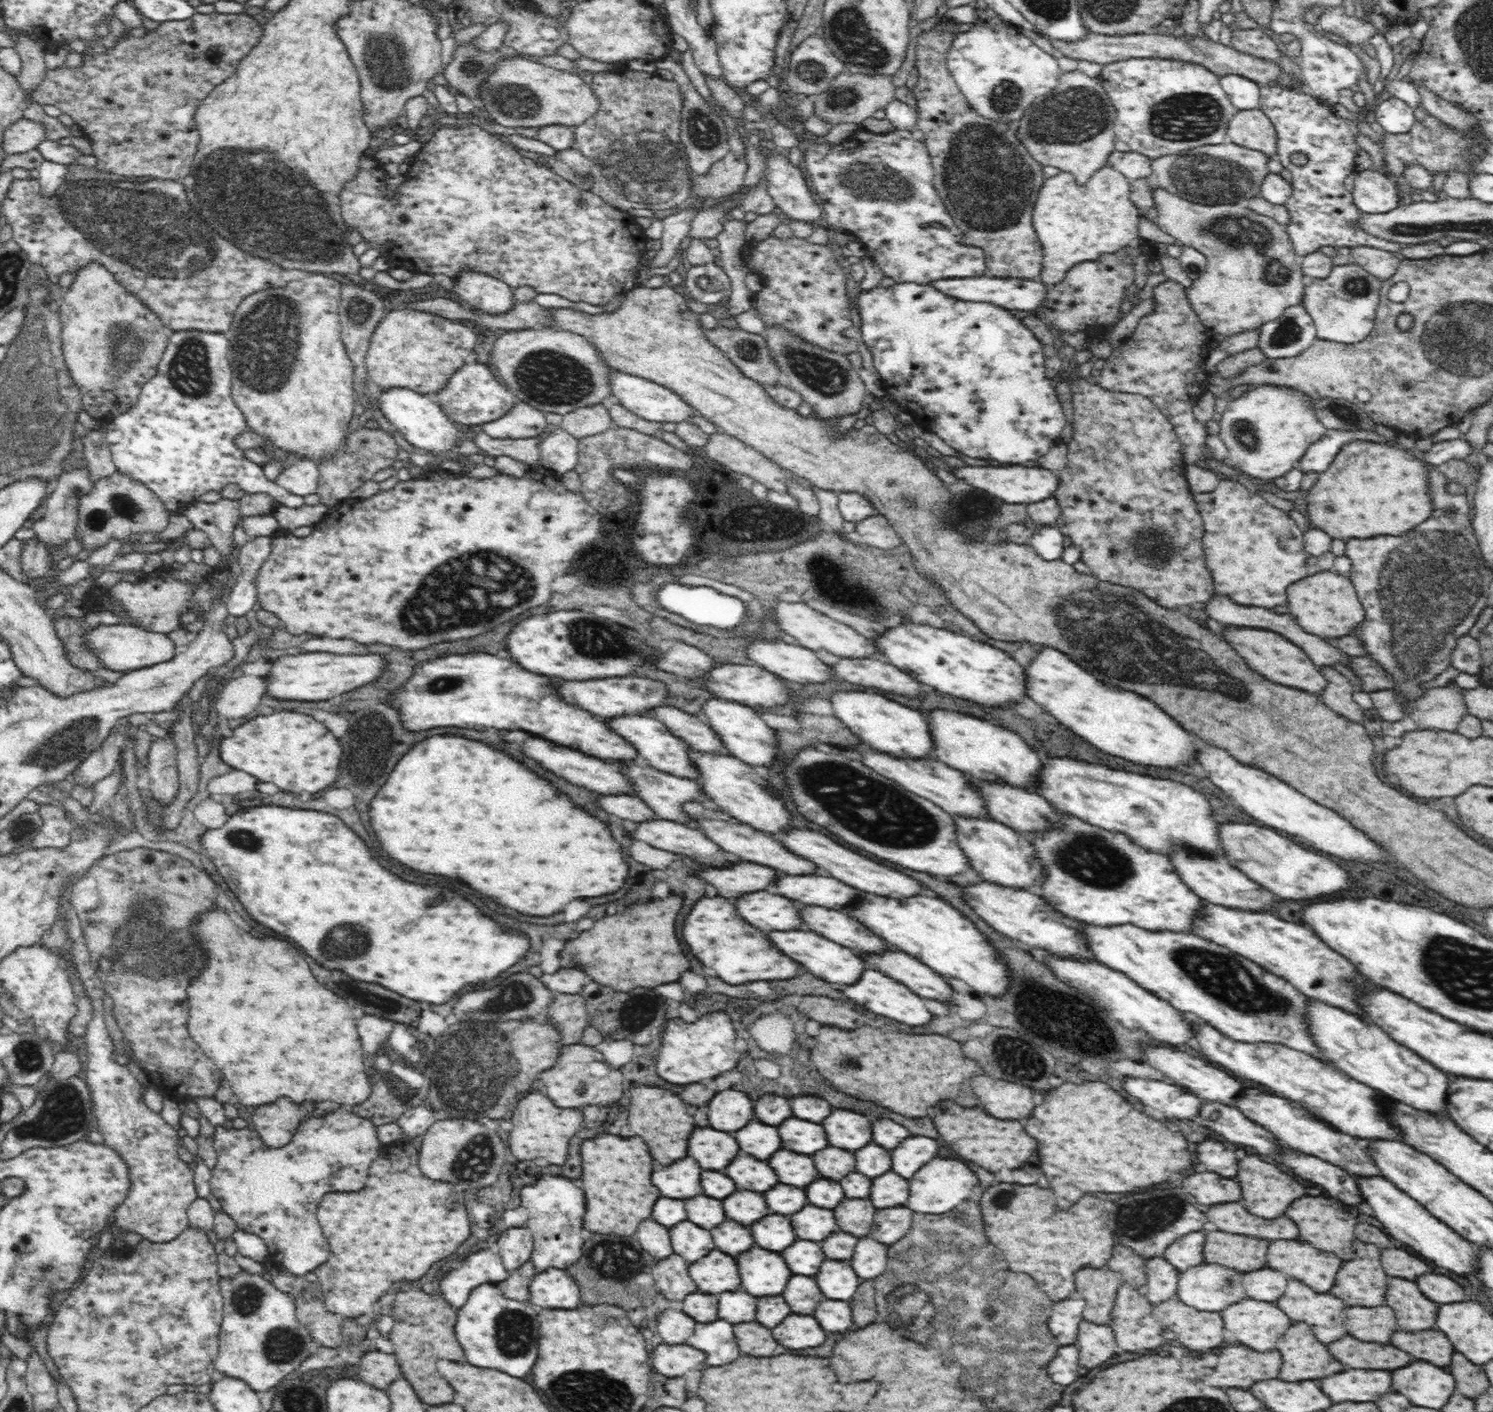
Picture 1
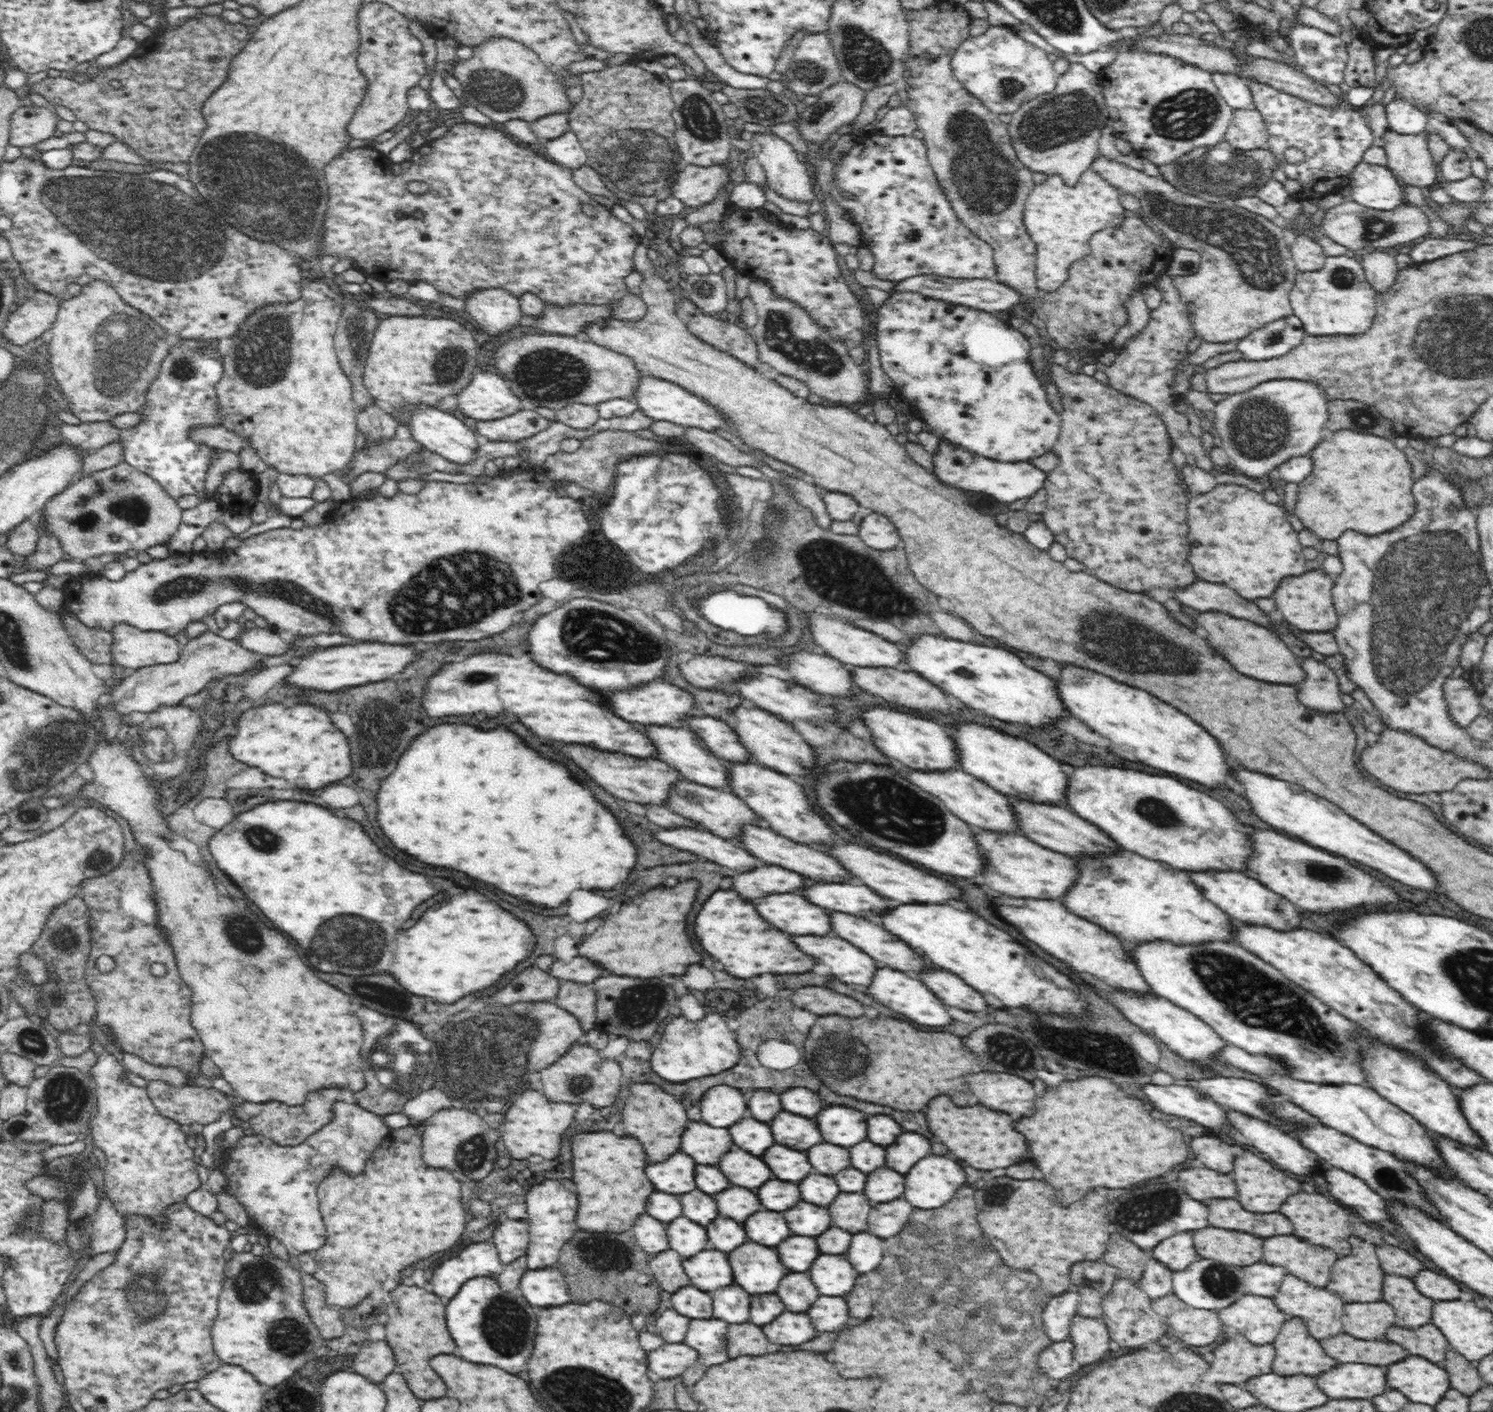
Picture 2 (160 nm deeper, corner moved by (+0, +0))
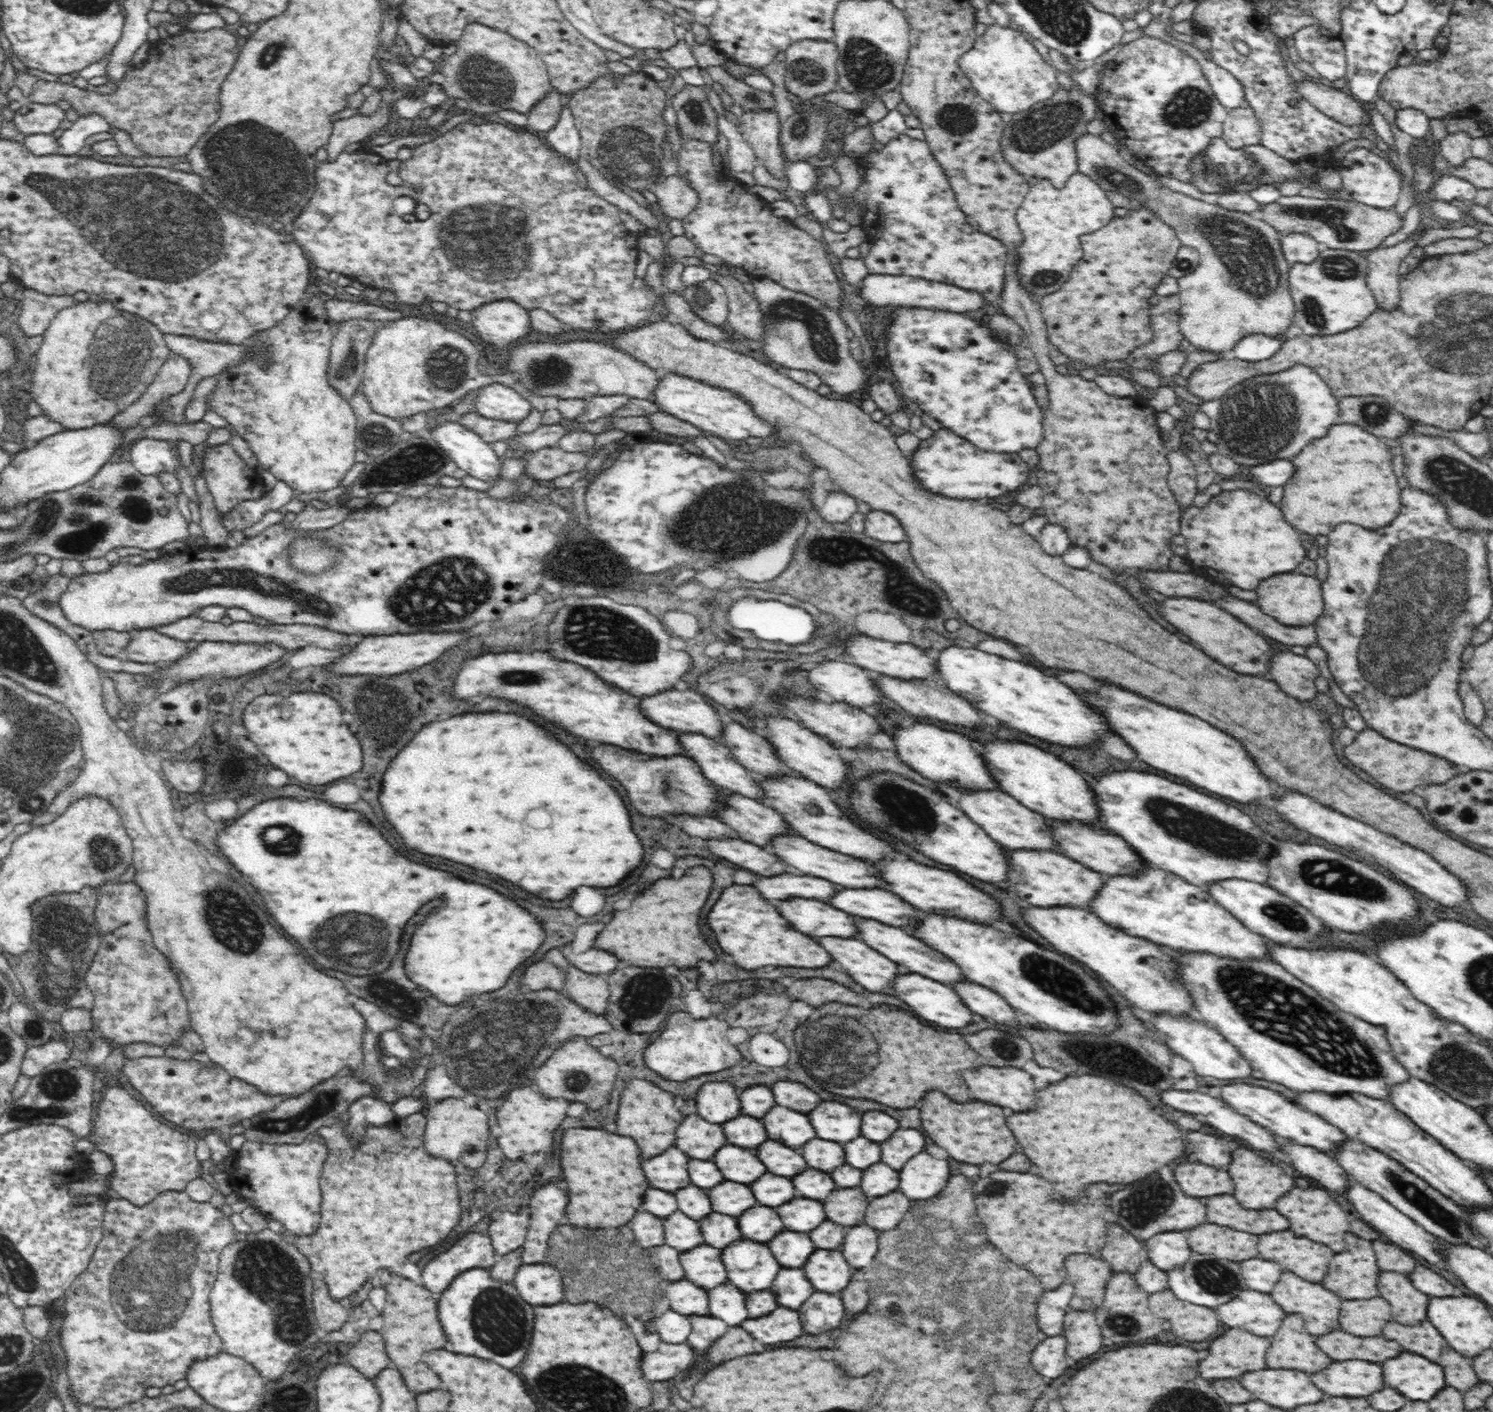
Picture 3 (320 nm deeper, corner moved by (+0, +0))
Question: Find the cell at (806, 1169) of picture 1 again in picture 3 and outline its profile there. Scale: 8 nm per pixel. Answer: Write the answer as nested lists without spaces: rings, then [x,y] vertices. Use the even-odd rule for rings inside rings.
[[[772,1140],[758,1146],[758,1158],[766,1164],[768,1172],[778,1176],[796,1176],[806,1170],[806,1162],[796,1150]]]

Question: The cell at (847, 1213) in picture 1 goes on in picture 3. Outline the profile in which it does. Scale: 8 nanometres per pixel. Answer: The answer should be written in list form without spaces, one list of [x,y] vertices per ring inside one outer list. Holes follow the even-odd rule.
[[[838,1188],[824,1200],[826,1216],[842,1226],[856,1226],[864,1222],[869,1198],[860,1188]]]

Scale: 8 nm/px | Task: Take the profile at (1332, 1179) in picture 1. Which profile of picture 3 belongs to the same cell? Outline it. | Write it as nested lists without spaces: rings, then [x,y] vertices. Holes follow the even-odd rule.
[[[1352,1184],[1348,1188],[1348,1198],[1356,1206],[1356,1210],[1362,1214],[1362,1220],[1366,1220],[1378,1232],[1381,1232],[1384,1236],[1388,1236],[1389,1242],[1402,1246],[1404,1250],[1410,1250],[1410,1252],[1418,1254],[1420,1258],[1424,1258],[1430,1264],[1436,1264],[1436,1262],[1442,1260],[1442,1252],[1438,1252],[1438,1240],[1427,1230],[1424,1230],[1424,1227],[1414,1222],[1414,1220],[1406,1216],[1403,1212],[1400,1212],[1394,1205],[1390,1205],[1377,1192],[1372,1192],[1369,1188],[1364,1188],[1360,1184]]]

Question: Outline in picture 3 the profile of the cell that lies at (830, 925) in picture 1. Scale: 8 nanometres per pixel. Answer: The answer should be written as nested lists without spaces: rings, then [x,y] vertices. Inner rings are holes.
[[[856,918],[856,926],[858,926],[858,934],[860,938],[872,946],[874,950],[882,952],[886,958],[894,960],[900,966],[906,966],[910,972],[928,976],[932,980],[938,980],[942,984],[954,984],[958,980],[964,982],[963,972],[958,972],[958,966],[955,962],[950,962],[951,958],[944,958],[940,952],[934,952],[932,948],[926,948],[926,944],[922,944],[922,940],[908,936],[904,930],[894,928],[894,926],[886,926],[886,924],[878,924],[874,920],[864,920],[864,918]]]

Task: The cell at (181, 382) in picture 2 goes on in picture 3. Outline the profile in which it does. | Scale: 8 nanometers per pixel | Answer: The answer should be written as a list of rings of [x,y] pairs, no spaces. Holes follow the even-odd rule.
[[[138,439],[130,450],[130,462],[145,475],[176,472],[178,466],[178,458],[170,452],[168,442],[160,439]]]

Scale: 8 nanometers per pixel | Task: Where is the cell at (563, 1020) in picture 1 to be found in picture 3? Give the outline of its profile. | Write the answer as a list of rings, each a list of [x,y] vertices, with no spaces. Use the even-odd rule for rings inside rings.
[[[573,964],[566,968],[566,982],[562,990],[584,1010],[603,1014],[609,1003],[608,974],[588,974]]]

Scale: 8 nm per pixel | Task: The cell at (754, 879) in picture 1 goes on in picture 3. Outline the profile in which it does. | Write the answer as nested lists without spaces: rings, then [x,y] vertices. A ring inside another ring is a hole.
[[[780,874],[774,878],[762,878],[756,882],[760,894],[768,900],[790,900],[790,898],[816,898],[828,902],[830,896],[838,888],[828,880],[818,880],[814,876],[794,876],[794,874]]]

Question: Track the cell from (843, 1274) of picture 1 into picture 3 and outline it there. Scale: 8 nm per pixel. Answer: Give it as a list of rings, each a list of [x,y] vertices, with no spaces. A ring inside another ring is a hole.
[[[815,1248],[802,1268],[816,1290],[832,1294],[846,1288],[856,1270],[840,1250],[824,1248]]]

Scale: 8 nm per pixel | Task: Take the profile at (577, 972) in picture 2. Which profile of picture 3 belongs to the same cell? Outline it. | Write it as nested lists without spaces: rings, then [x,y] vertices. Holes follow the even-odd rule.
[[[571,943],[561,947],[561,951],[569,964],[580,968],[588,974],[609,974],[618,968],[618,958],[610,956],[610,952],[604,952],[595,946],[582,952],[574,952]]]

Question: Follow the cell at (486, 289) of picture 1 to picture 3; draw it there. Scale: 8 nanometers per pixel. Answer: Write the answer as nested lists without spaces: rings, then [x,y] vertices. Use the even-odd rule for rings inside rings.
[[[510,300],[490,301],[471,312],[470,327],[490,348],[502,350],[531,333],[529,312]]]

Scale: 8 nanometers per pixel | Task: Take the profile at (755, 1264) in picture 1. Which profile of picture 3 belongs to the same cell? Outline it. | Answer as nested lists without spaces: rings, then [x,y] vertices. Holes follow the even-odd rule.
[[[738,1240],[723,1248],[722,1260],[732,1284],[744,1292],[770,1288],[780,1270],[770,1248],[752,1240]]]

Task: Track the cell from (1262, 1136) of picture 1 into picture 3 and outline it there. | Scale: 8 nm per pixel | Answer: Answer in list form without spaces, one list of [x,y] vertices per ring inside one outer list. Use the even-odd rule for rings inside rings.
[[[1284,1144],[1282,1150],[1290,1156],[1290,1164],[1300,1174],[1314,1178],[1328,1190],[1346,1192],[1350,1178],[1334,1156],[1312,1146],[1301,1144]]]

